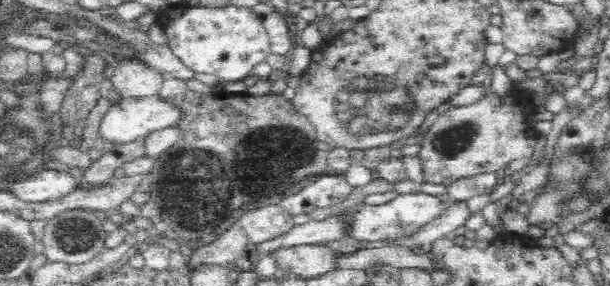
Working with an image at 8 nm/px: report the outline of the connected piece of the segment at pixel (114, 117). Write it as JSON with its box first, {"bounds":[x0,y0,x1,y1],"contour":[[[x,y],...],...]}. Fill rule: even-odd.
{"bounds":[96,95,179,144],"contour":[[[157,95],[144,99],[122,99],[110,106],[106,115],[102,117],[97,127],[96,138],[104,143],[124,144],[140,137],[145,138],[151,131],[172,127],[178,118],[179,110],[162,103]]]}

